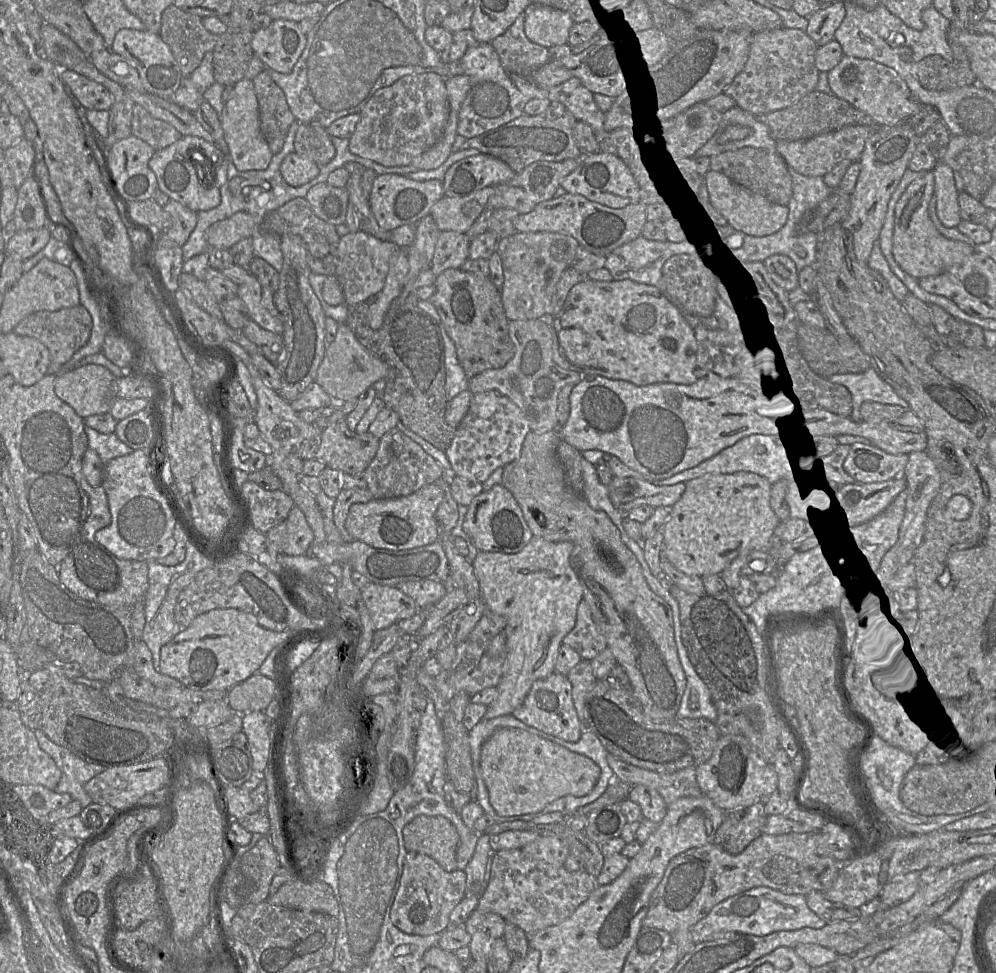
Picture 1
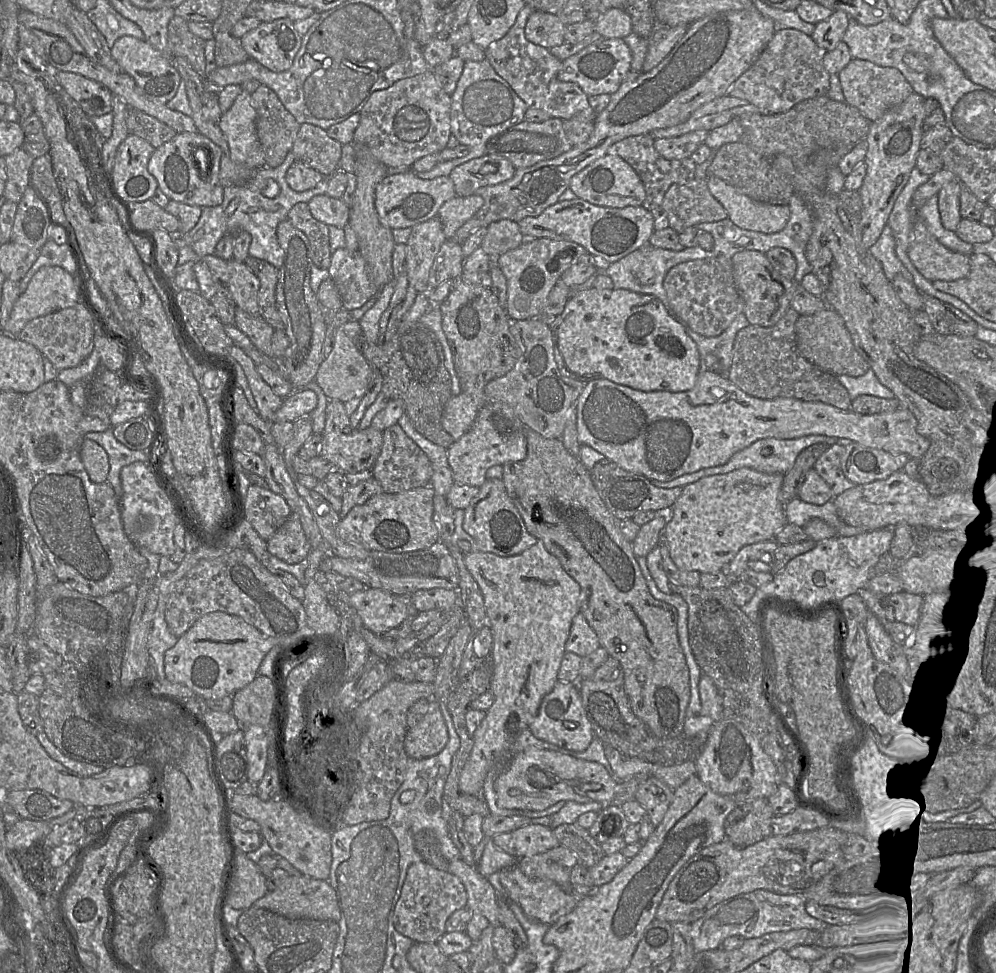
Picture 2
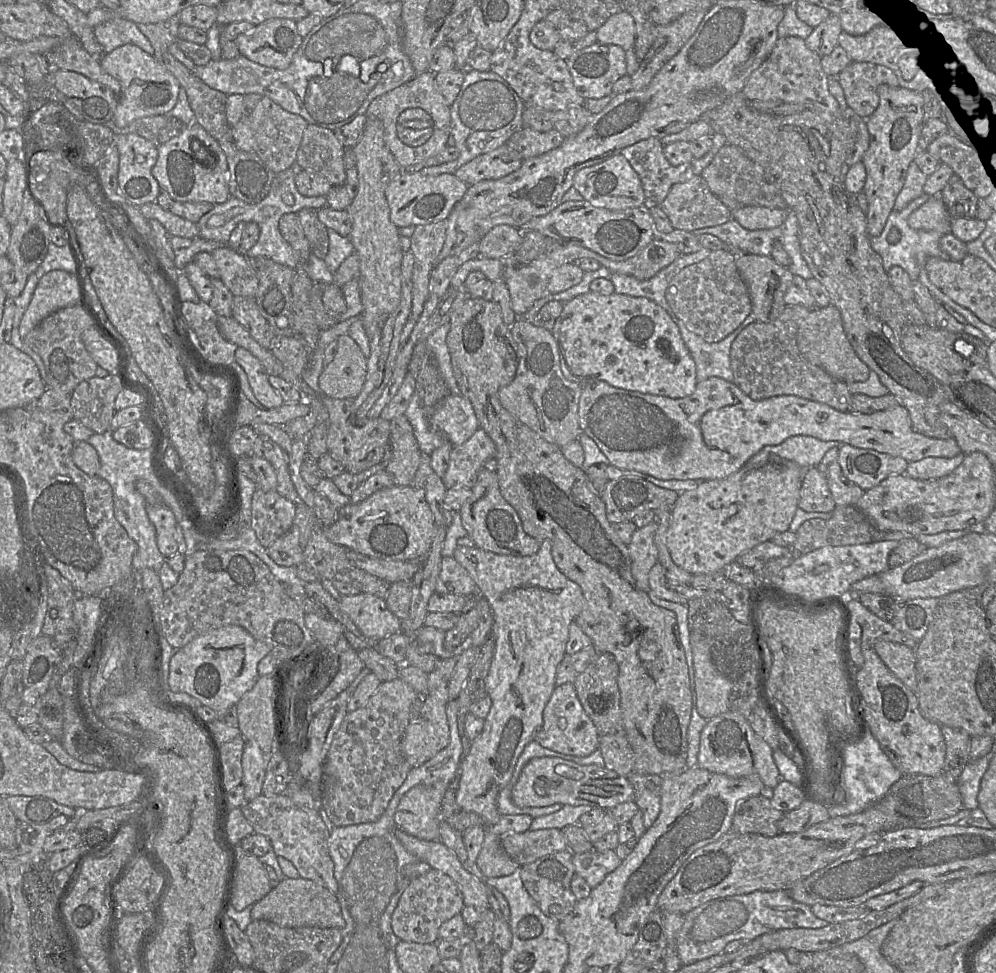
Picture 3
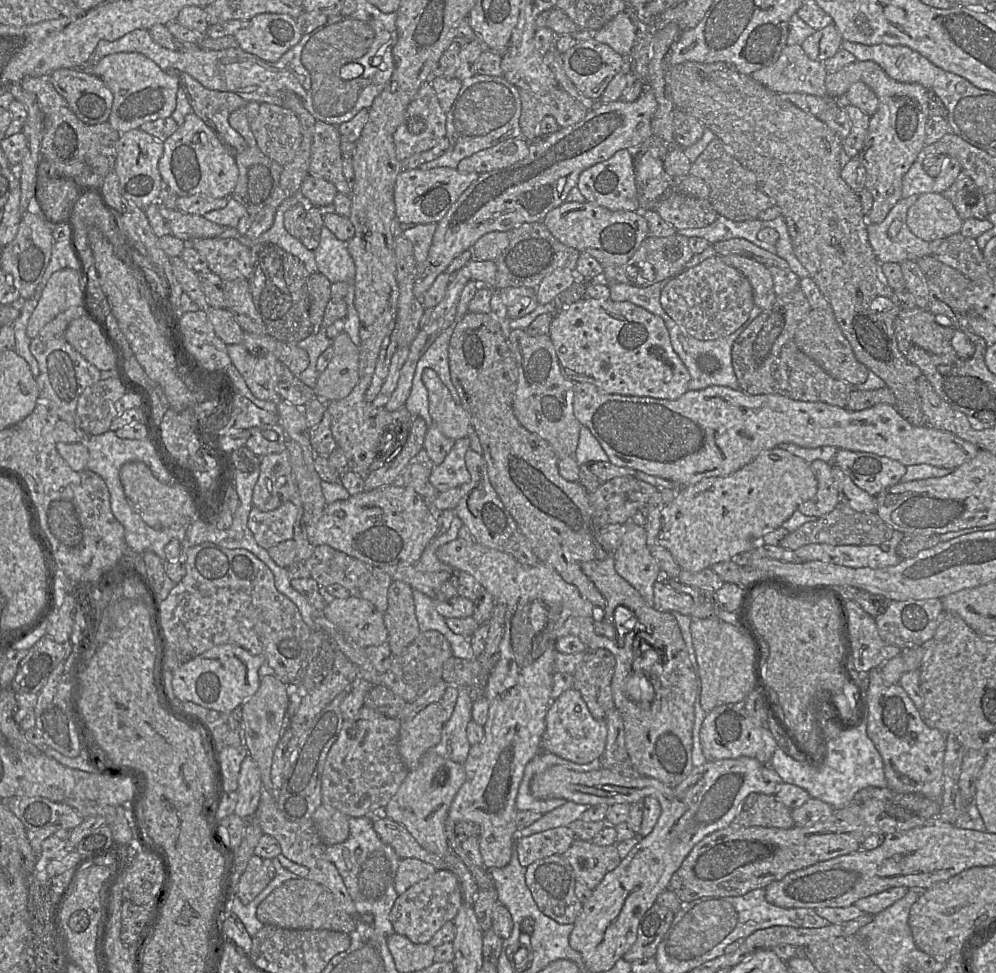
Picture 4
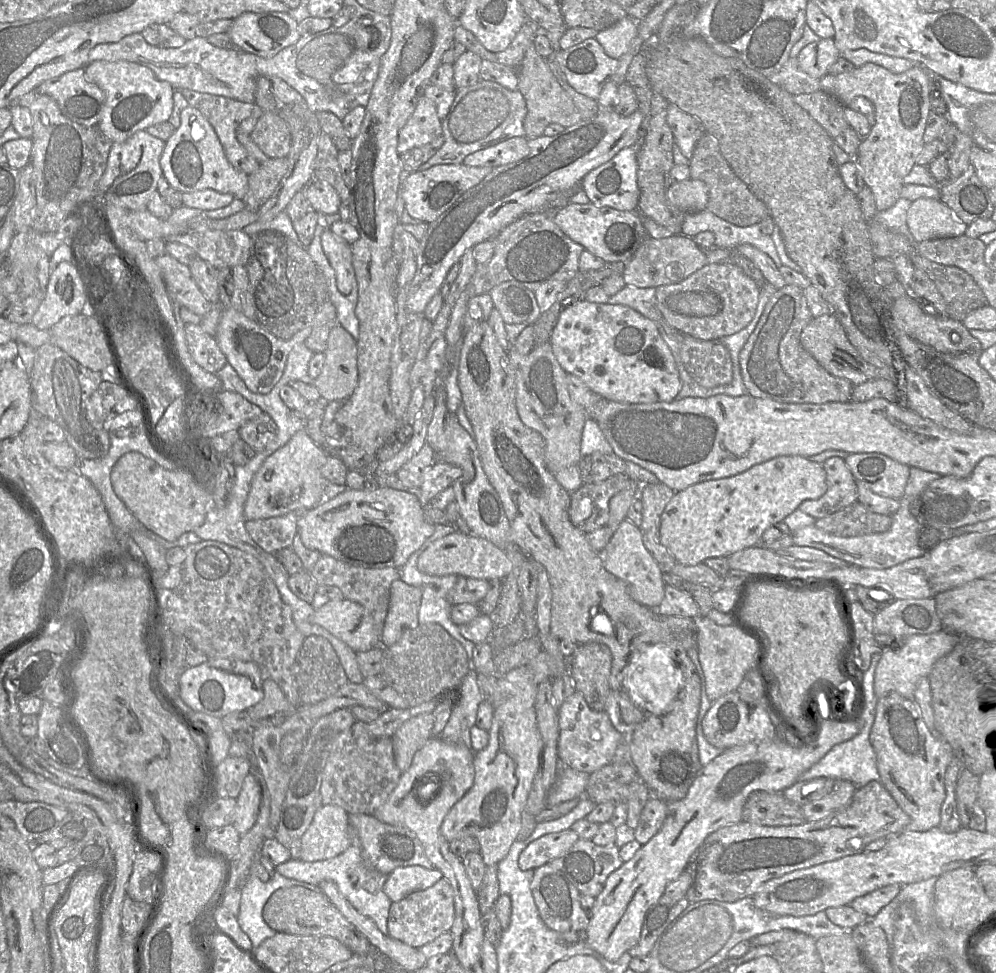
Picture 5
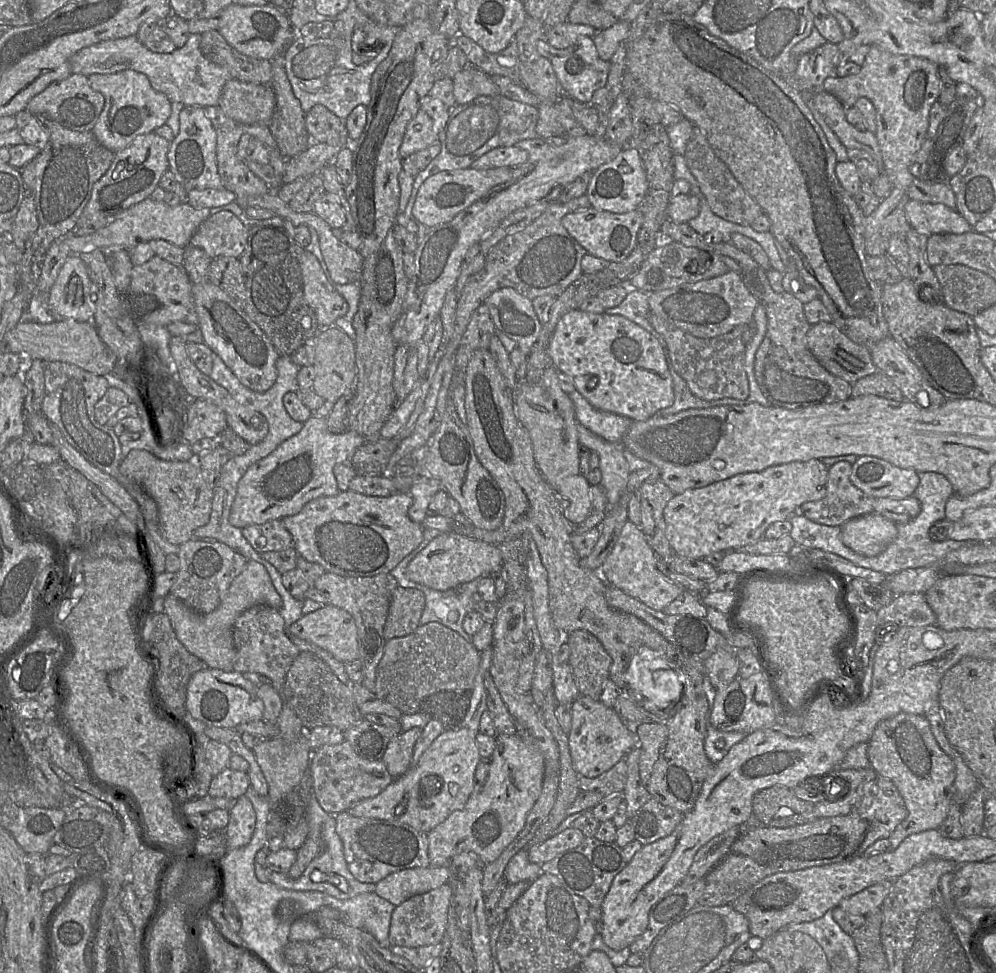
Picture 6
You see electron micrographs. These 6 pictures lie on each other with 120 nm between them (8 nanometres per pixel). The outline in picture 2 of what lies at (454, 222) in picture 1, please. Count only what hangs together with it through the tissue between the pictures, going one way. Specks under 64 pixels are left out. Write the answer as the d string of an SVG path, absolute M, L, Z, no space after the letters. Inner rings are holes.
M476 194L455 196L446 201L437 214L446 238L453 238L456 231L482 207L483 203L483 198Z

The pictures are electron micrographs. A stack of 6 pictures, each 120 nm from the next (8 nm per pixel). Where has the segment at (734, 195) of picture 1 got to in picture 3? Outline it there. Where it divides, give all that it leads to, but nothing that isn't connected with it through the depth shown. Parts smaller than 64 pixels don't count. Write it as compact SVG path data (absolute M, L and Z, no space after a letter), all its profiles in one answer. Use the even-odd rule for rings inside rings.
M742 206L732 211L732 217L745 229L772 229L780 226L788 214L787 208Z

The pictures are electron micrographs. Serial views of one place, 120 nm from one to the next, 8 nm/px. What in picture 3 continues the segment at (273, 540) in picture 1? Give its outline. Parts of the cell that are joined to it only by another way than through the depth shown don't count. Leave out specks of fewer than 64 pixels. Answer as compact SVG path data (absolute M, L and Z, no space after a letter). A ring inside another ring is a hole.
M293 525L289 531L267 547L267 553L280 566L297 567L303 563L304 547L299 541L299 528Z

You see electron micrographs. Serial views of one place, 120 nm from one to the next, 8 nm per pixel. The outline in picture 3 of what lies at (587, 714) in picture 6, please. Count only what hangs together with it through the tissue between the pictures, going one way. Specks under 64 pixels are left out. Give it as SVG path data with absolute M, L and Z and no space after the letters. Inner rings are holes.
M573 683L555 687L543 710L543 724L534 740L555 752L578 757L586 757L599 748L600 734L585 712Z

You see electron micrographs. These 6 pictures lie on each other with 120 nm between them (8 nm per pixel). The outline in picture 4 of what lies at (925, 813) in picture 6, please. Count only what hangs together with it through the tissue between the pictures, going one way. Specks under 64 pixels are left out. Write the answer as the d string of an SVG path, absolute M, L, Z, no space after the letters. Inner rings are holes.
M873 668L867 674L867 697L867 735L882 757L887 787L901 794L916 793L933 800L940 800L943 793L946 735L938 729L927 726L905 690L899 684L886 684L879 668Z

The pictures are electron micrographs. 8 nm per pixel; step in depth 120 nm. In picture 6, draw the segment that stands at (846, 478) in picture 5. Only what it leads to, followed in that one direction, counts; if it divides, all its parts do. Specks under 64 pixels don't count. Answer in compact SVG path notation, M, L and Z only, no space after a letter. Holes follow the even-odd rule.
M847 461L830 466L826 495L820 500L803 503L798 512L828 526L842 526L853 518L874 512L876 498L852 484L851 470L852 464Z

